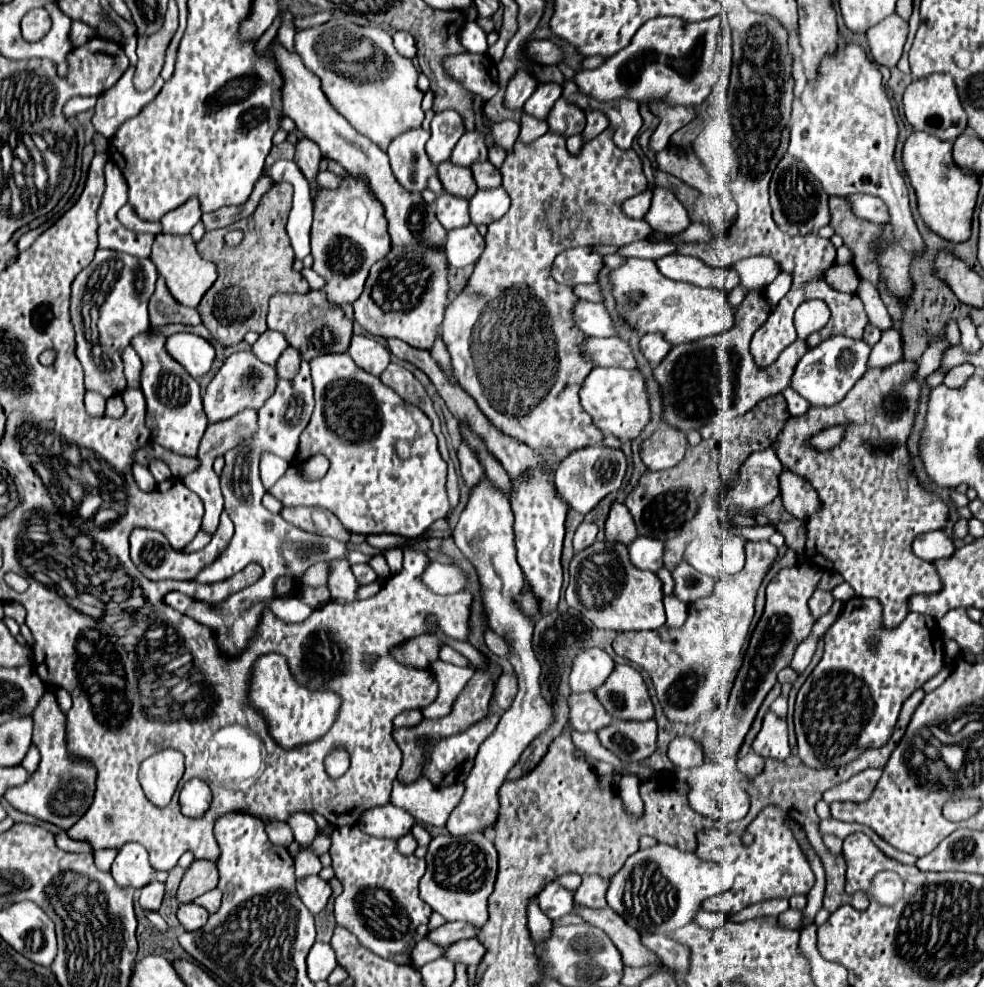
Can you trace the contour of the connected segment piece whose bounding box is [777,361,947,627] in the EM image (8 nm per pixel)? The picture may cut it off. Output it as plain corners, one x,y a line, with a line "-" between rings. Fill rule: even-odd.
899,361
897,365
893,365
893,369
885,369
885,373
865,373
857,385
847,393
847,397
837,403
837,405
831,405
831,407
811,407
805,415
801,417
791,417
789,425
785,425
785,433
781,433
781,437
777,437
777,455
781,457
781,461
785,461
785,467
797,475
801,475
803,479
807,479
813,489
819,493
821,501
823,501
823,509
821,513
813,515
807,523
807,547
805,547
805,557
814,563
816,566
823,568
823,563
833,563
833,570
842,575
844,580
848,582
854,589
857,597
865,597
879,599
883,603
883,609
885,609
885,625
889,627
897,627
897,623
901,623
905,619
905,615
909,613
907,611
907,605
905,605
905,599
909,599
913,593
935,593
939,591
939,577
937,577
937,571
935,567
929,563
929,561
923,561
919,559
913,551
911,551
911,543
915,539
915,535
923,533
923,531
935,531
935,529
943,529
945,521
947,521
947,505
937,499
935,495
931,495
929,491
921,489
911,473
911,463
909,463
909,455
907,455
907,447
905,447
905,441
909,437
909,431
911,431
911,425
913,425
913,417
915,417
915,411
917,411
917,405
919,405
919,381
913,381
913,369
917,367
917,363
911,363
911,361
-
845,417
849,417
849,421
853,421
853,425
849,425
849,433
845,435
845,441
841,447
833,449
833,453
817,453
815,449
809,449
809,445
805,445
805,441
809,441
809,437
813,433
817,433
817,429
821,429
821,425
837,425
837,421
845,421

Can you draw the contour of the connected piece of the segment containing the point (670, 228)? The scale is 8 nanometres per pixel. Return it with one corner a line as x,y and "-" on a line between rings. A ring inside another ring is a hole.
661,187
653,189
651,207
643,219
653,227
653,231
667,235
681,233
685,229
685,221
689,221
685,207
671,191

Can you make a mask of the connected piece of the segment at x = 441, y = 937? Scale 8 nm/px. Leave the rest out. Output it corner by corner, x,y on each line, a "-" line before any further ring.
463,921
445,923
445,925
441,925
441,927
427,933
427,939
433,941
435,945
441,945
443,949
449,947
451,943
455,943
455,941
469,939
469,937
475,937
475,931
473,931
471,925
465,925

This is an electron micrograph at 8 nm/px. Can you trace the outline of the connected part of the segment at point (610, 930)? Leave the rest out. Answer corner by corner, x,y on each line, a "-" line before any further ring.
581,907
577,915
585,919
589,925
599,927
609,935
613,945
619,949
625,965
647,965
649,961
657,961
655,953
641,945
639,933
633,927
629,927
611,907
605,909

